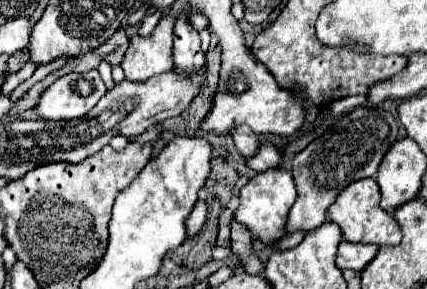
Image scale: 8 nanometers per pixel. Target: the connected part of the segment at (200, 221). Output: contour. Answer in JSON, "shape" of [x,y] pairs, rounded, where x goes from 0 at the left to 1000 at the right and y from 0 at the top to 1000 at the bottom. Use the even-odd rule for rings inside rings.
{"shape":[[[468,689],[454,716],[454,730],[440,744],[436,758],[436,792],[440,792],[440,820],[454,820],[473,779],[482,772],[482,730],[487,730],[487,709],[482,709],[482,689]]]}

